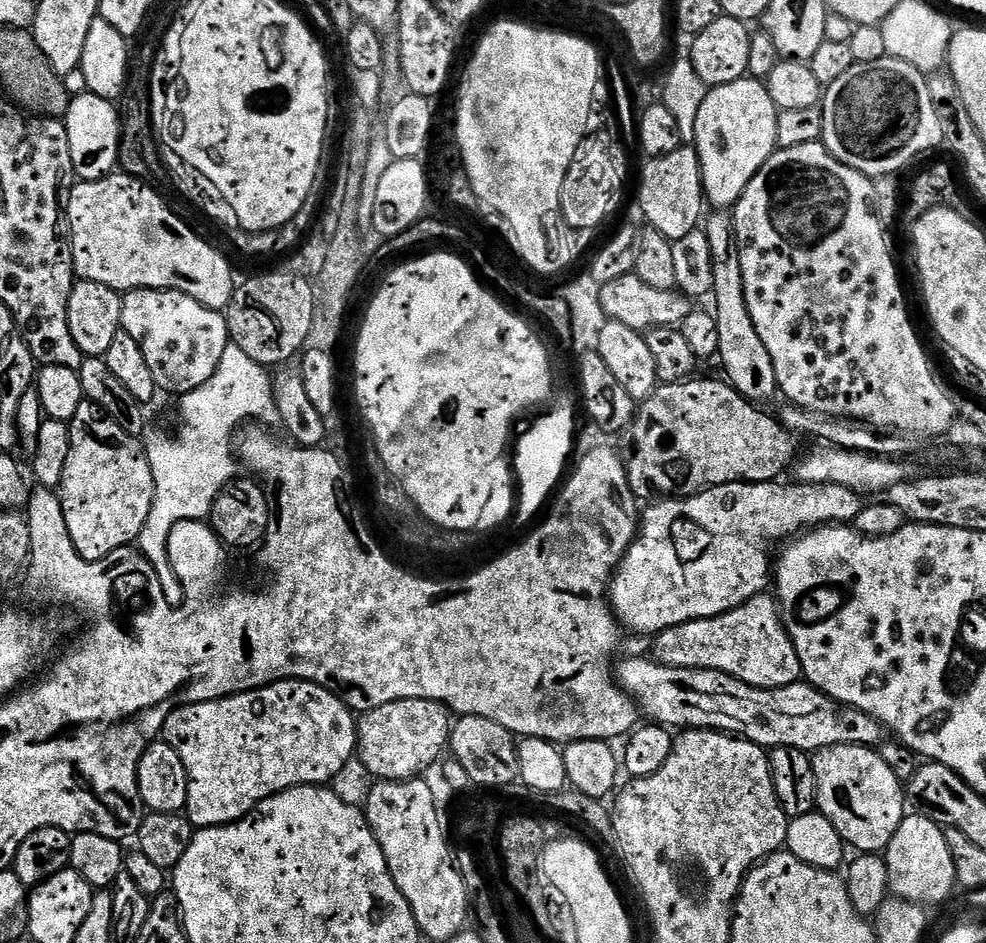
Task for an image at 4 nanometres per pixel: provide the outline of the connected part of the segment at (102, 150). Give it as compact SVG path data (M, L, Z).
M93 91L84 92L80 95L73 95L68 105L66 113L66 123L68 132L72 136L72 157L76 163L75 175L81 181L99 180L101 176L109 175L113 171L112 167L120 164L120 138L124 134L122 123L122 112L116 108L111 99L107 96L98 96Z

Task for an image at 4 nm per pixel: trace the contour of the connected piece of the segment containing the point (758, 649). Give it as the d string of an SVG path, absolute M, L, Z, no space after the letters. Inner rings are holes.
M763 595L756 596L730 614L668 628L653 639L653 659L668 667L716 669L760 689L793 687L800 680L798 654L786 630L764 618L764 601Z

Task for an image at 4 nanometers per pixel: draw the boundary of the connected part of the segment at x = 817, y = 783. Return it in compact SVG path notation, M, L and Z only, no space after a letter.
M832 752L819 757L812 769L816 816L834 834L841 849L852 851L853 857L883 857L898 838L898 830L906 819L900 784L891 771L874 755L863 752Z

